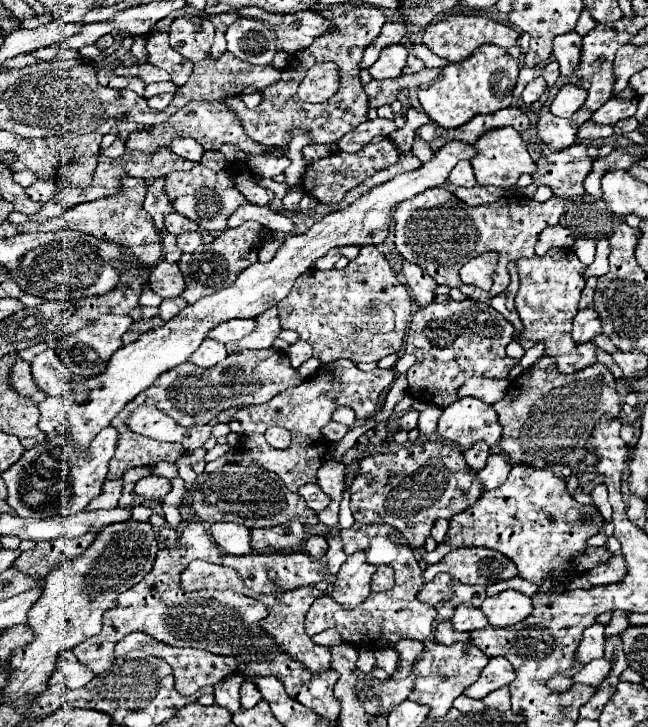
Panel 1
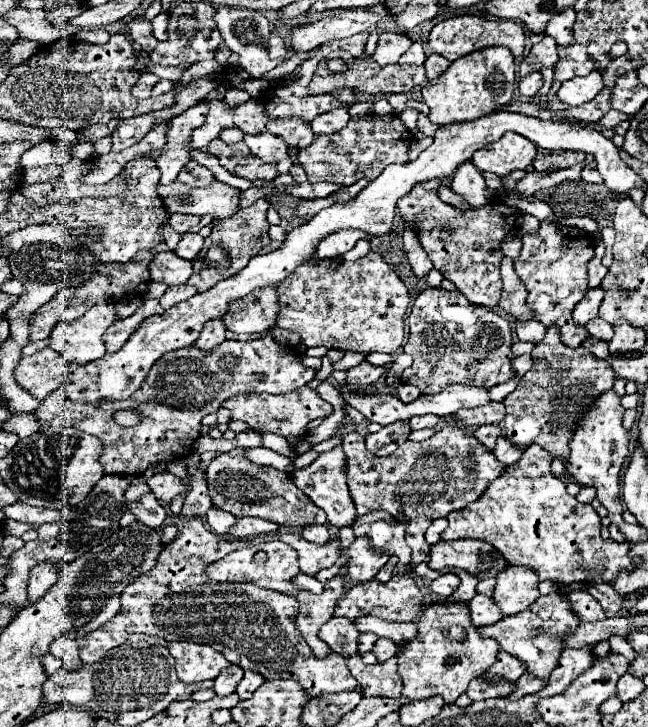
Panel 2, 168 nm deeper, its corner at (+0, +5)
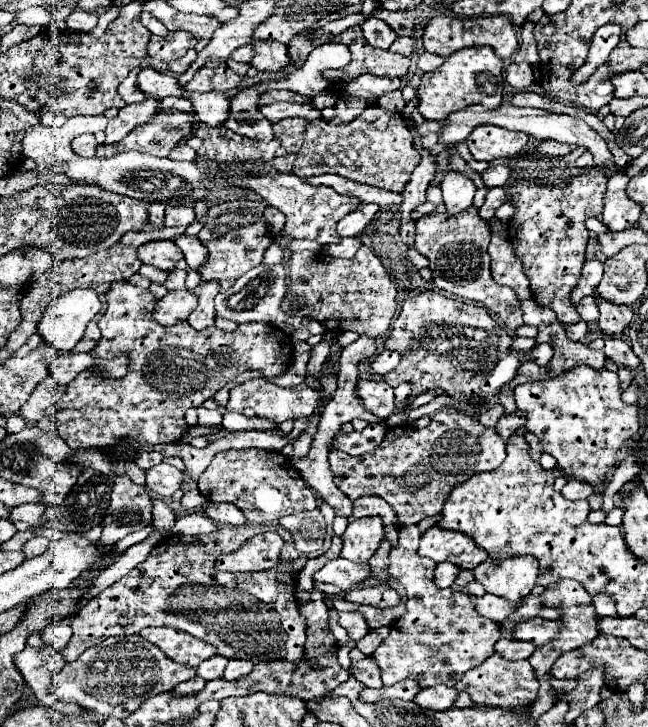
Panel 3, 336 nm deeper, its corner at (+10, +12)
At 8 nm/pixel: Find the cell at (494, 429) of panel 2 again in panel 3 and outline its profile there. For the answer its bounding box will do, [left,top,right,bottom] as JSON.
[478,404,504,428]

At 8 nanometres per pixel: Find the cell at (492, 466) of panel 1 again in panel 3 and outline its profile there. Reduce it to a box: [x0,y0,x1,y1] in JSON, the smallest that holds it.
[496,412,524,442]

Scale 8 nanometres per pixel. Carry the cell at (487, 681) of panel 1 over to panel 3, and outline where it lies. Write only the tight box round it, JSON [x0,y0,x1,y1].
[494,640,536,660]

